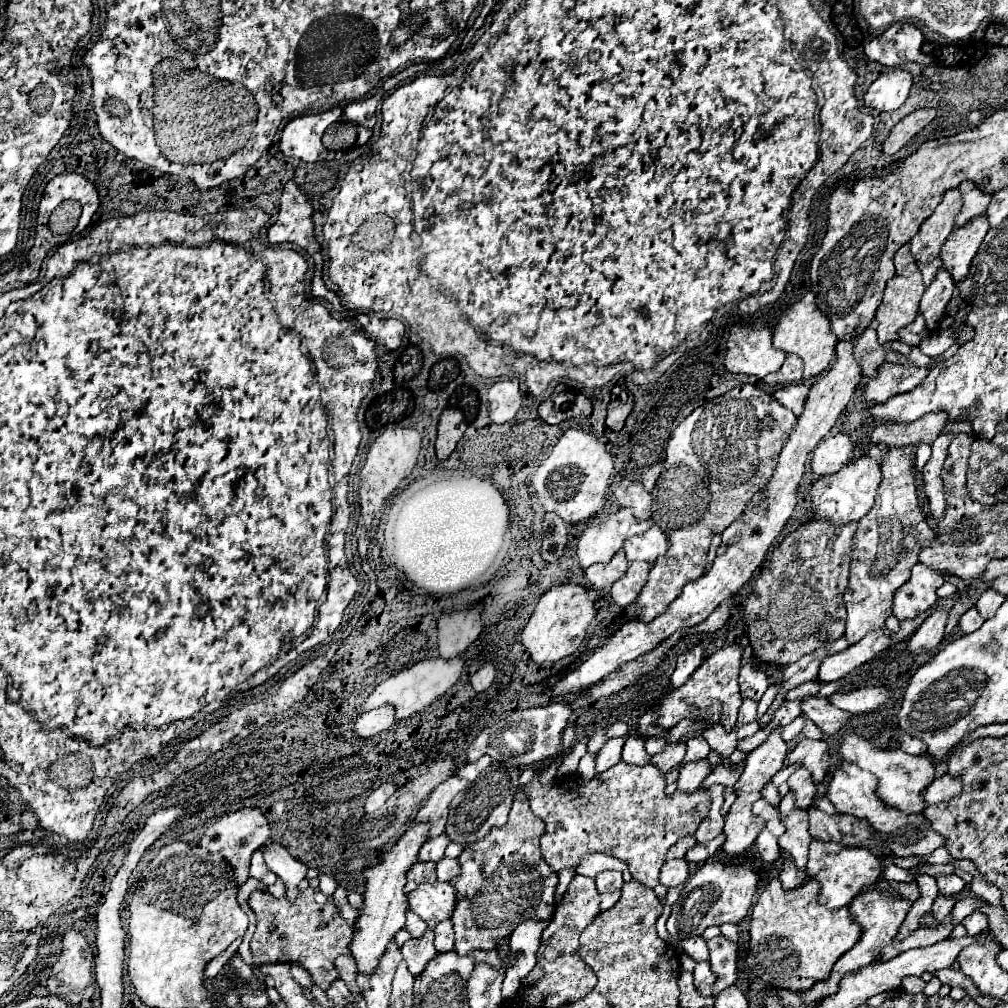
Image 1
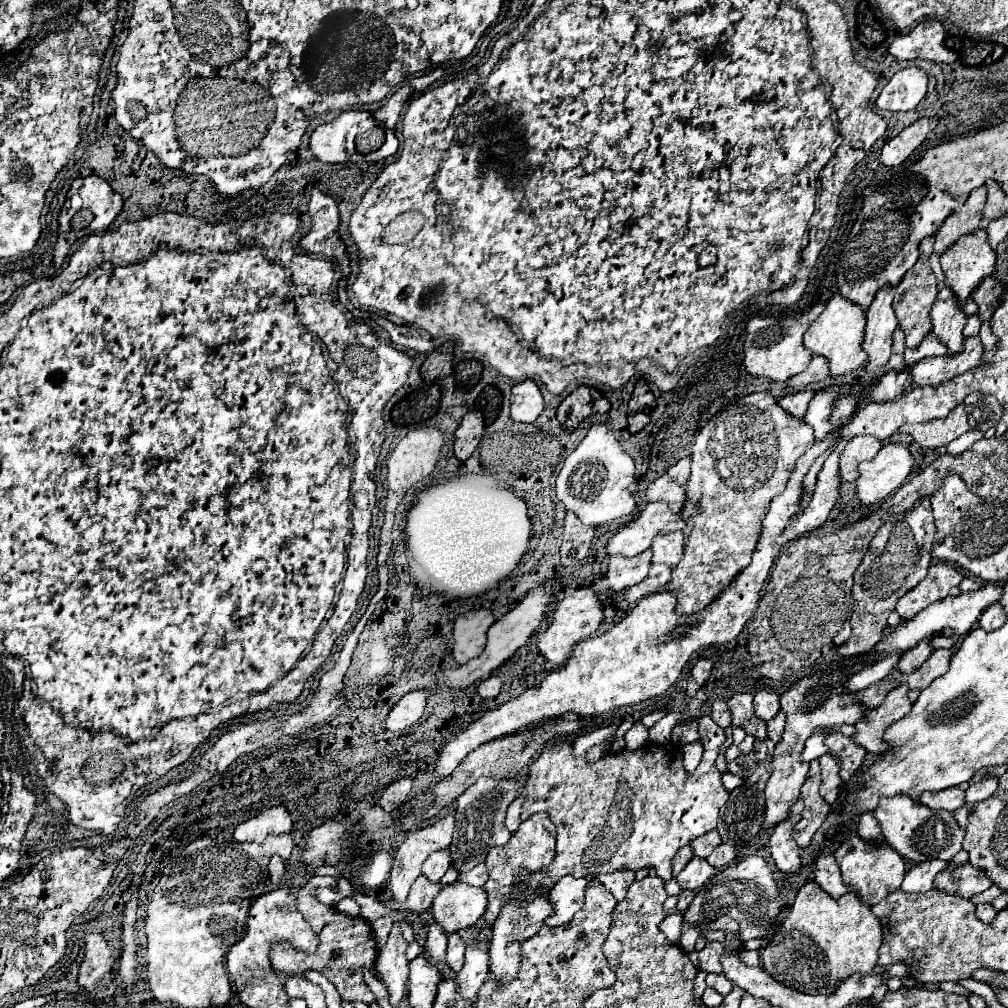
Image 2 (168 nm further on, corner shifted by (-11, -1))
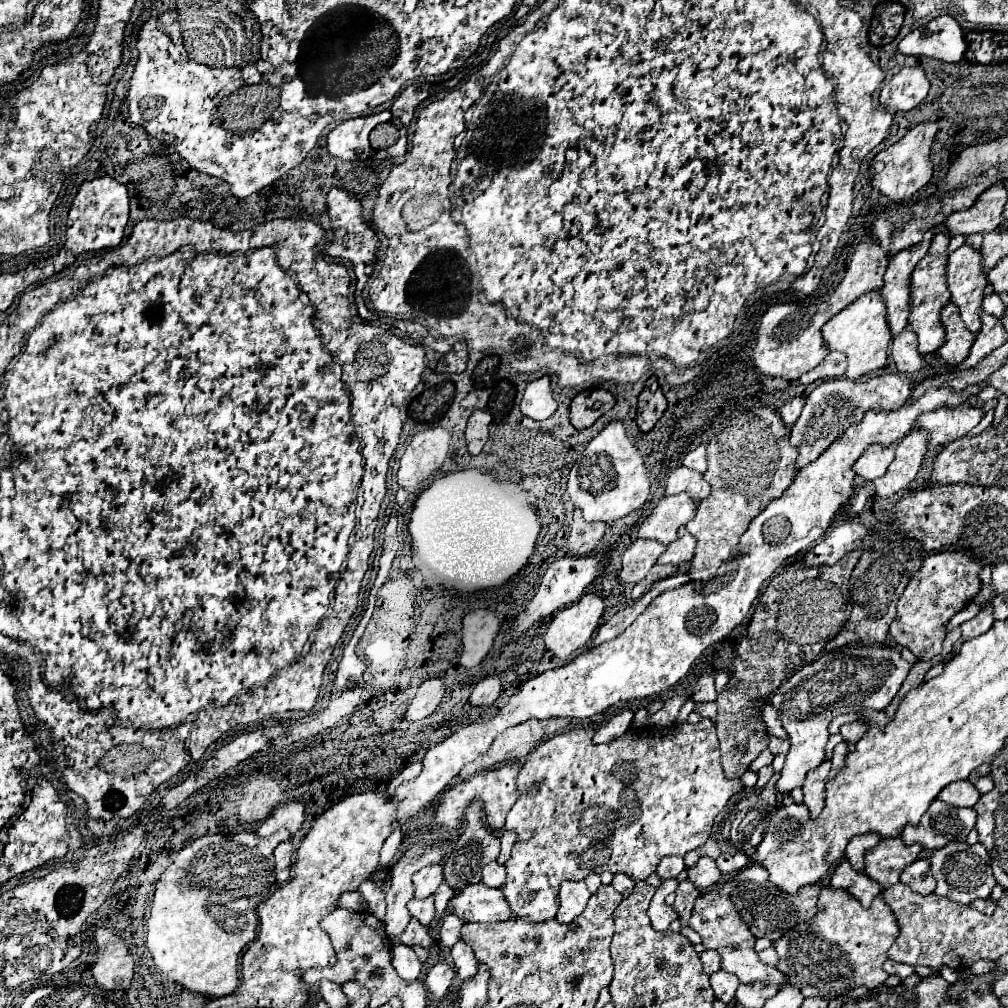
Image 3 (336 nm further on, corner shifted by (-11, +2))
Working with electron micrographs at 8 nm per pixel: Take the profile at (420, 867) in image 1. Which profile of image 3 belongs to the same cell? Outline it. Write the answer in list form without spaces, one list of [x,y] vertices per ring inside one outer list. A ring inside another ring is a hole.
[[[428,896],[428,900],[416,900],[416,898],[412,898],[408,902],[408,910],[410,910],[410,914],[420,924],[428,926],[432,922],[432,918],[434,918],[434,898],[432,896]]]

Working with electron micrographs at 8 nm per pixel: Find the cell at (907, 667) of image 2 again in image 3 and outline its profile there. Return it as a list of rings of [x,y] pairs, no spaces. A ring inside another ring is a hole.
[[[842,646],[836,650],[822,650],[820,658],[806,664],[782,682],[780,690],[770,698],[770,704],[780,710],[782,726],[790,736],[790,752],[784,770],[776,782],[778,792],[792,792],[802,786],[806,774],[820,766],[826,758],[826,742],[830,738],[828,726],[838,714],[858,710],[884,710],[898,694],[902,682],[910,672],[900,650],[884,646]]]

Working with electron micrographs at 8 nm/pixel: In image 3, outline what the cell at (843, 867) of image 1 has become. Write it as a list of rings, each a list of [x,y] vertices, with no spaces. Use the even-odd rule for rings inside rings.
[[[902,838],[882,840],[878,846],[866,852],[866,876],[876,880],[882,890],[896,884],[904,866],[914,862],[922,854],[920,844],[906,846]]]

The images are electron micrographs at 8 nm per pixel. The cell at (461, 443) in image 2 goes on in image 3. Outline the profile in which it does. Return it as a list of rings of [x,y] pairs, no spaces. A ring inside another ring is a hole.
[[[476,410],[466,428],[466,440],[468,440],[468,452],[470,454],[480,454],[486,440],[488,440],[488,426],[492,422],[492,416],[486,410]]]

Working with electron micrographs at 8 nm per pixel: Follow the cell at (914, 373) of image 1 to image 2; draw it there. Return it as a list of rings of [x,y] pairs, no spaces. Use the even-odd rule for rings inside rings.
[[[978,337],[966,339],[964,351],[956,355],[944,355],[944,357],[928,357],[910,367],[912,373],[912,387],[938,387],[944,381],[950,381],[952,377],[976,367],[982,359],[982,345]]]

